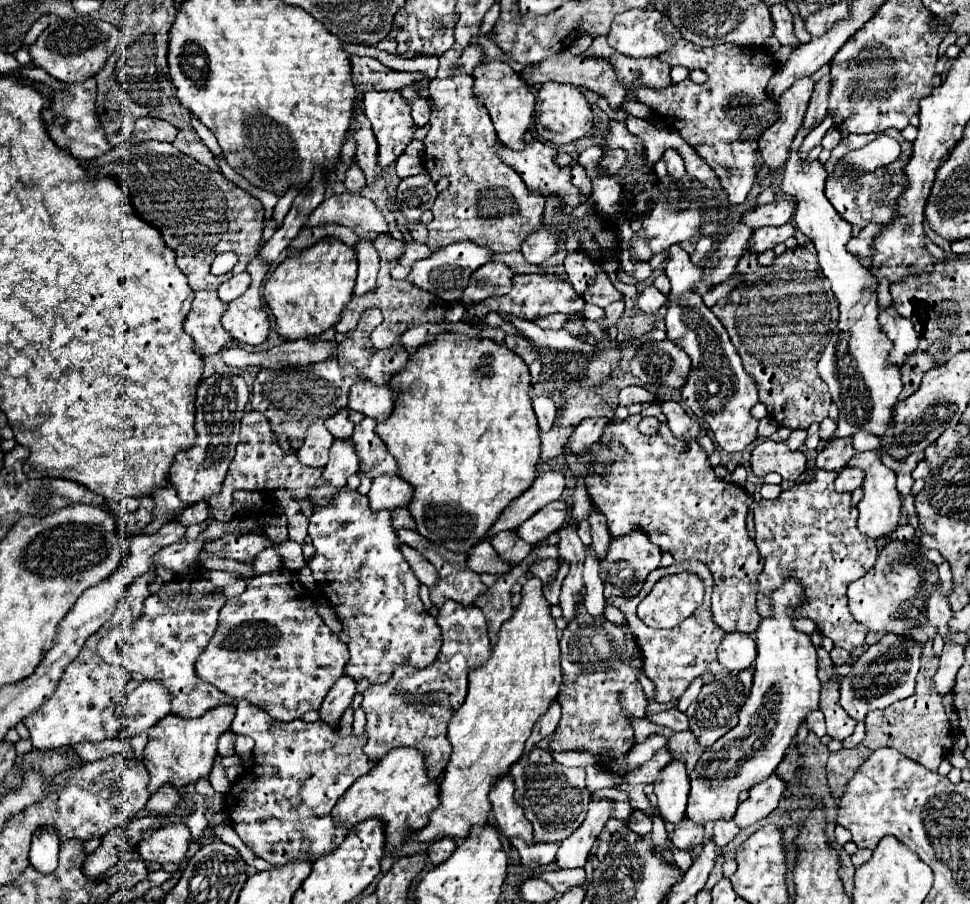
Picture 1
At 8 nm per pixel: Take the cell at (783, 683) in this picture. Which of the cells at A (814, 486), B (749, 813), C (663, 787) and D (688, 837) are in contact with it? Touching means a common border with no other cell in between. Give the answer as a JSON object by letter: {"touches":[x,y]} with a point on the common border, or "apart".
{"A":{"touches":[778,589]},"B":{"touches":[762,781]},"C":{"touches":[687,796]},"D":{"touches":[694,821]}}

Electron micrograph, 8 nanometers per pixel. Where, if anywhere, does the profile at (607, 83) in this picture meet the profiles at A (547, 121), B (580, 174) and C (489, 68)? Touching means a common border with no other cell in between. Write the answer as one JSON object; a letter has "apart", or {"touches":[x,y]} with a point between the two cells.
{"A":{"touches":[561,82]},"B":"apart","C":{"touches":[525,80]}}

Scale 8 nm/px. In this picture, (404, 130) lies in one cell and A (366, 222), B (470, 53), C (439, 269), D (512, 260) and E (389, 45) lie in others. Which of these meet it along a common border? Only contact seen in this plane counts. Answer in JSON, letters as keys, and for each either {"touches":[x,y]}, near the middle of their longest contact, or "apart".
{"A":"apart","B":"apart","C":"apart","D":"apart","E":"apart"}

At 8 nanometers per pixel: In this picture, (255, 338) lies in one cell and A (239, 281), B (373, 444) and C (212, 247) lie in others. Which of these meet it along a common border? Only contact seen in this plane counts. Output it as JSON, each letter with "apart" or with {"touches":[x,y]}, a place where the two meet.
{"A":{"touches":[246,289]},"B":"apart","C":{"touches":[222,323]}}

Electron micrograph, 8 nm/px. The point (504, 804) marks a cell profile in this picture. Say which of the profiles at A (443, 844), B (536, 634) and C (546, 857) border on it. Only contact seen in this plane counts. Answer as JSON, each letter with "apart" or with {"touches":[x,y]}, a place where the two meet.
{"A":"apart","B":{"touches":[490,790]},"C":{"touches":[521,838]}}

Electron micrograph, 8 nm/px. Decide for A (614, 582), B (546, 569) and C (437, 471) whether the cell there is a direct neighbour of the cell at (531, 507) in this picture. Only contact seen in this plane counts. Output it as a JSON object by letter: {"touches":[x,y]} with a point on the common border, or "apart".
{"A":"apart","B":"apart","C":{"touches":[510,503]}}

